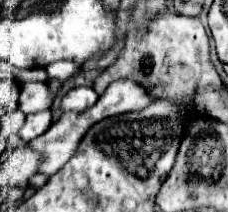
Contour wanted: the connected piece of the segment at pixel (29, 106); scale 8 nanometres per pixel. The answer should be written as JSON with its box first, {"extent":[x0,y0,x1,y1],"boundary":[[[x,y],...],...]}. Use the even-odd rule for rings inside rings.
{"extent":[19,83,53,115],"boundary":[[[23,83],[21,95],[19,95],[19,111],[25,115],[35,111],[47,111],[53,105],[51,91],[47,83]]]}

